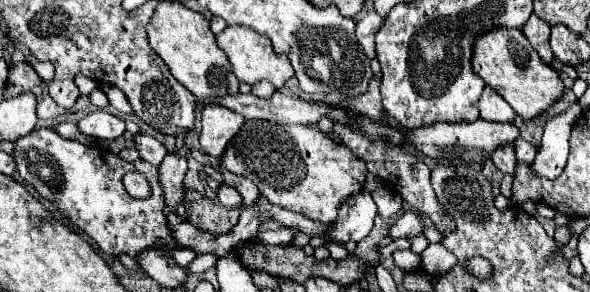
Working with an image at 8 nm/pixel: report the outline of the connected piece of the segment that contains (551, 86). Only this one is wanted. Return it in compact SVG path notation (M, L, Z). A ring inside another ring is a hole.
M500 28L484 34L474 44L472 66L474 72L490 88L494 88L524 122L538 118L564 96L564 82L560 80L558 72L542 62L538 52L534 52L534 48L526 42L526 36L518 30Z

